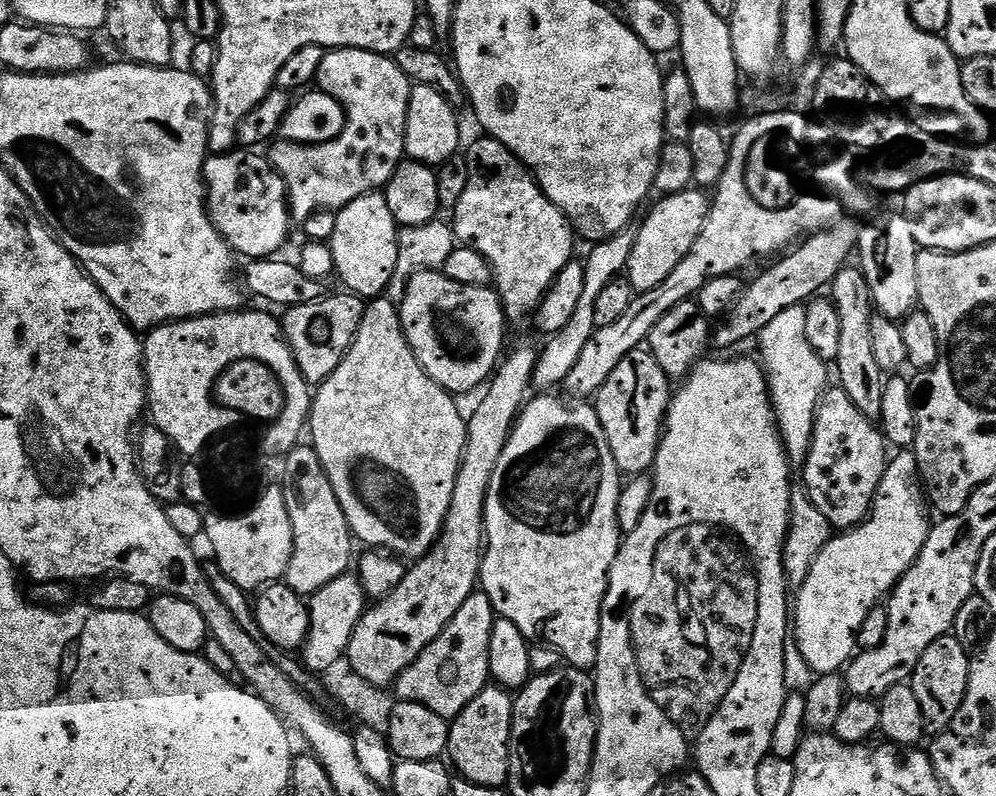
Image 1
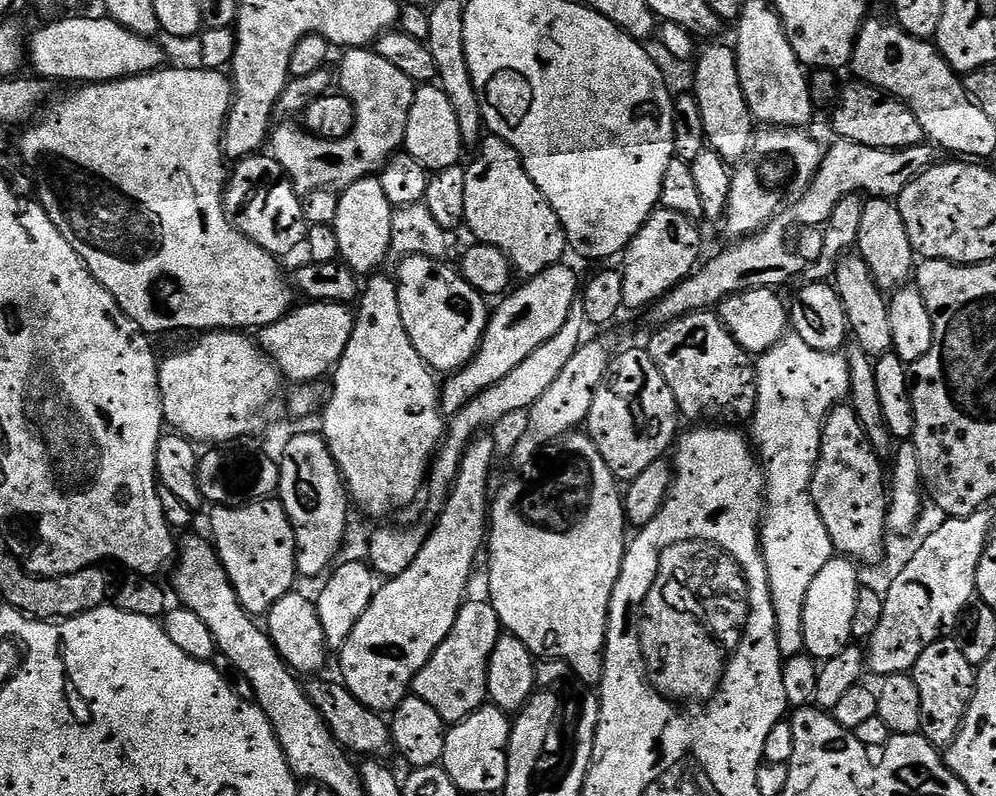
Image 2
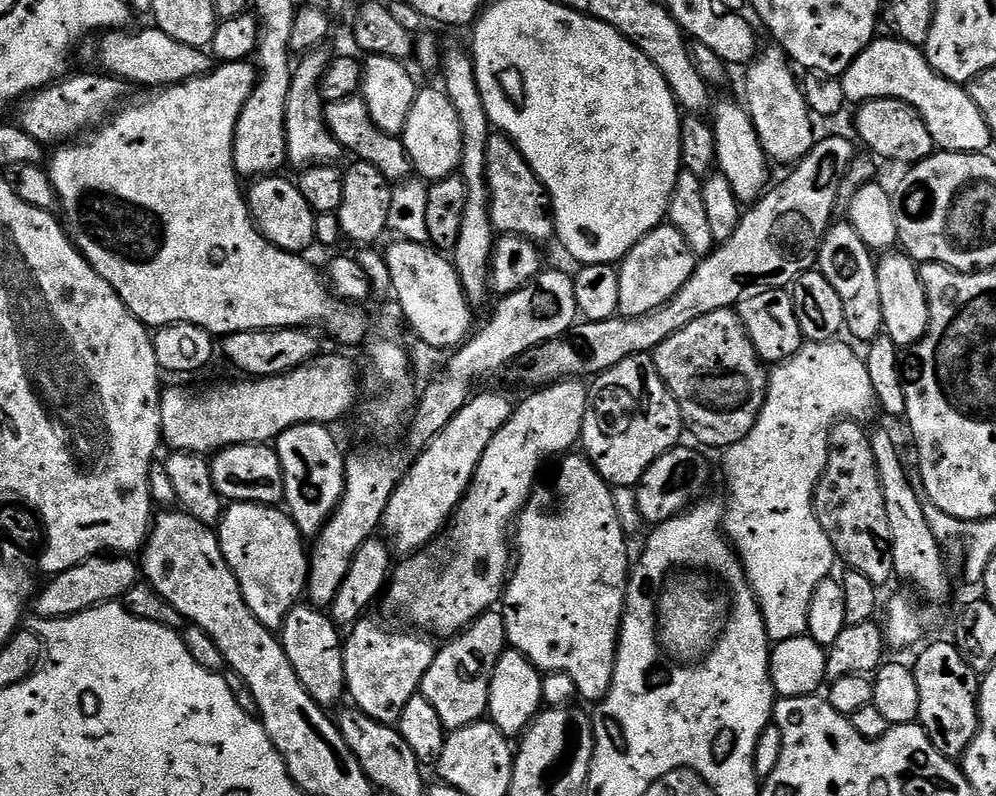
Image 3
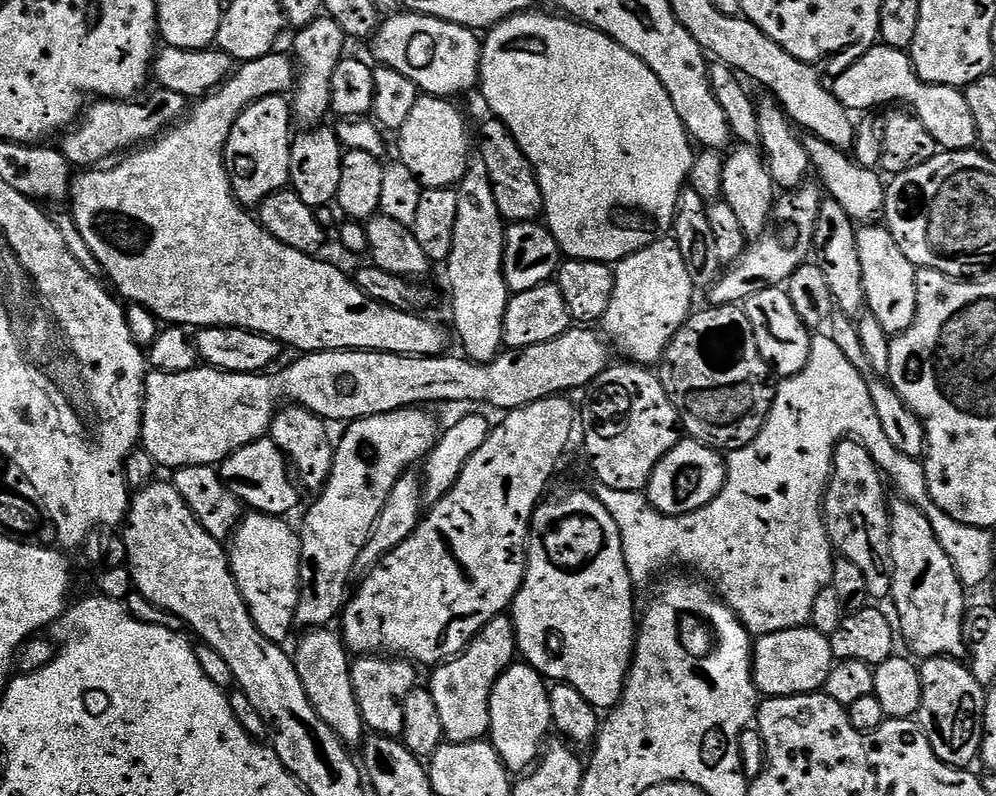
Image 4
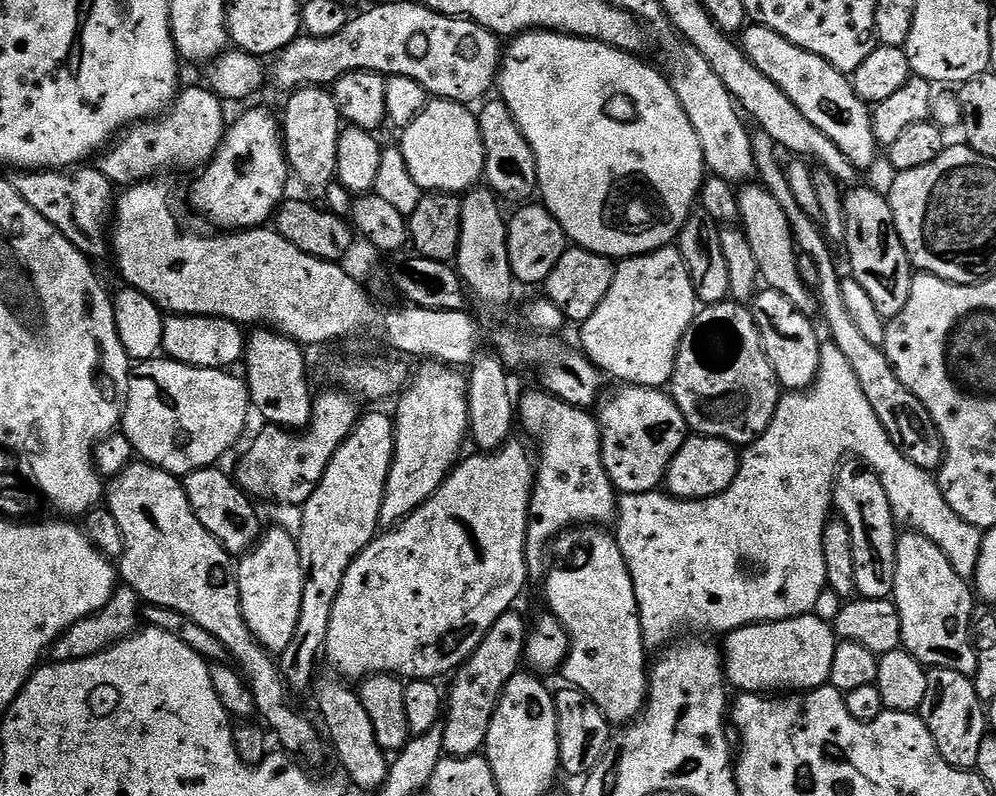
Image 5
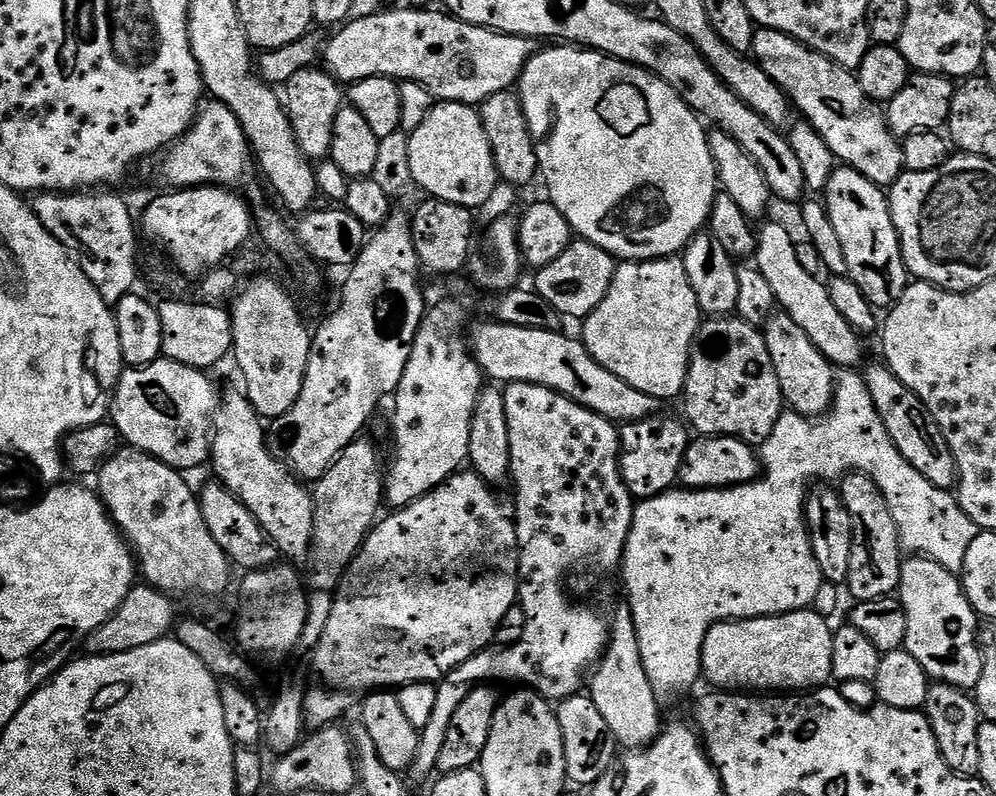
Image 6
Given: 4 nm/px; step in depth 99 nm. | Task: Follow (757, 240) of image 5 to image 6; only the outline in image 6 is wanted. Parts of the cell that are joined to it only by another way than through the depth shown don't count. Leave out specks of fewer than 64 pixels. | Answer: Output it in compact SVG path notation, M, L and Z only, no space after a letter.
M768 224L764 229L761 227L756 237L754 267L760 271L762 278L766 278L766 282L770 282L777 305L795 324L806 330L806 338L818 346L820 353L833 366L840 370L852 370L863 365L864 344L860 341L863 340L861 333L852 328L850 322L842 318L842 314L838 314L834 302L830 302L827 283L802 270L796 245L797 241L792 240L791 234L782 225Z

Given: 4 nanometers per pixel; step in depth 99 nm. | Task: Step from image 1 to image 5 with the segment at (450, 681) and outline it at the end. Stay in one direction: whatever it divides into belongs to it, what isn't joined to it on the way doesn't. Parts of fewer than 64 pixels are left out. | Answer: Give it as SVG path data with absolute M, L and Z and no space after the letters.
M509 610L494 622L494 626L482 638L482 642L475 650L469 660L464 661L456 669L451 677L452 689L446 692L446 719L443 721L444 730L444 756L474 756L483 749L490 722L494 718L494 710L500 701L500 695L504 692L504 687L514 678L517 672L521 671L526 660L526 649L528 646L528 633L530 631L529 621L524 621L524 616L517 610Z

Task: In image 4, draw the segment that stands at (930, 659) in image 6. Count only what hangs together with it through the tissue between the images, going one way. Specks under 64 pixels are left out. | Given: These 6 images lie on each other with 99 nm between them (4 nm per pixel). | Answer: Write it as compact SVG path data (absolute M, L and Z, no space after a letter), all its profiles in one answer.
M896 498L896 501L893 499L889 503L888 514L892 522L890 554L894 558L890 604L896 607L895 619L898 621L898 632L903 643L905 640L920 658L963 657L966 652L966 589L961 584L946 550L942 550L934 534L934 526L930 526L930 518L926 518L926 514L922 514L918 506L903 498Z

